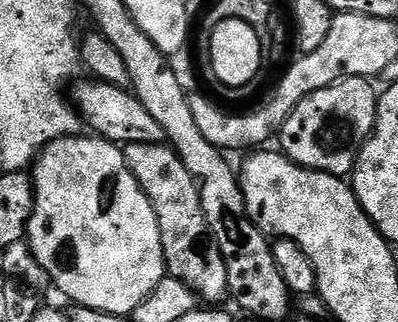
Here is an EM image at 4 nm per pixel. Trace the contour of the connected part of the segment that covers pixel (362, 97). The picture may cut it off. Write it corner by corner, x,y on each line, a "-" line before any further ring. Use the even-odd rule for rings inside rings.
350,76
347,80
338,80
332,86
324,90
316,90
316,94
308,94
292,110
288,122
284,122
280,133
281,151
301,168
311,168
317,172
327,172
333,176
349,177
354,171
354,163
358,160
358,151
366,144
366,139
374,132
374,123
378,113
379,93
374,92
374,88
369,79
360,76

